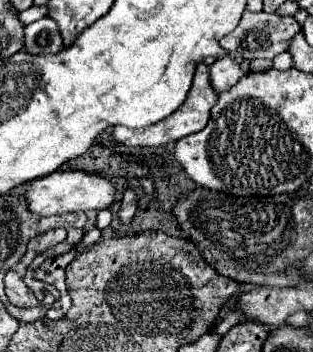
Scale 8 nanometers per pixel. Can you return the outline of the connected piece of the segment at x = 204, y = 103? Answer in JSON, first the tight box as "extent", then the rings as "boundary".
{"extent":[111,64,217,146],"boundary":[[[197,64],[193,86],[191,86],[191,90],[187,94],[187,100],[185,100],[185,104],[181,108],[177,108],[177,112],[173,112],[173,116],[167,116],[165,120],[161,120],[161,122],[157,122],[153,126],[141,128],[141,130],[129,130],[125,126],[115,126],[111,136],[117,142],[127,144],[127,146],[161,146],[161,144],[167,144],[167,142],[177,142],[179,138],[195,134],[195,132],[205,128],[205,124],[209,120],[209,112],[211,112],[215,102],[217,102],[217,92],[209,84],[209,70],[207,70],[205,64]]]}

